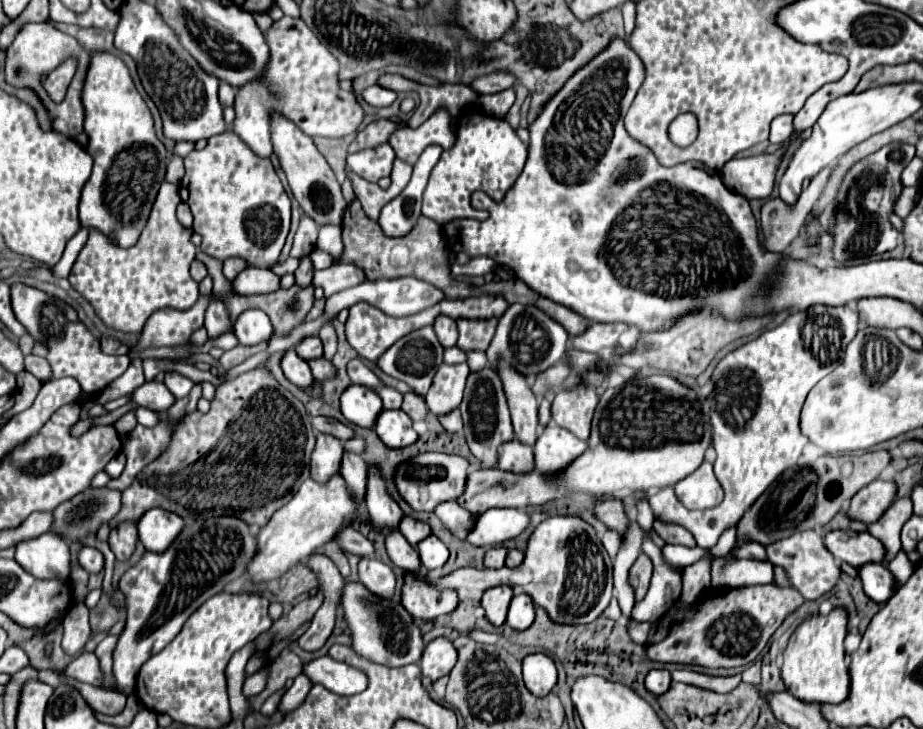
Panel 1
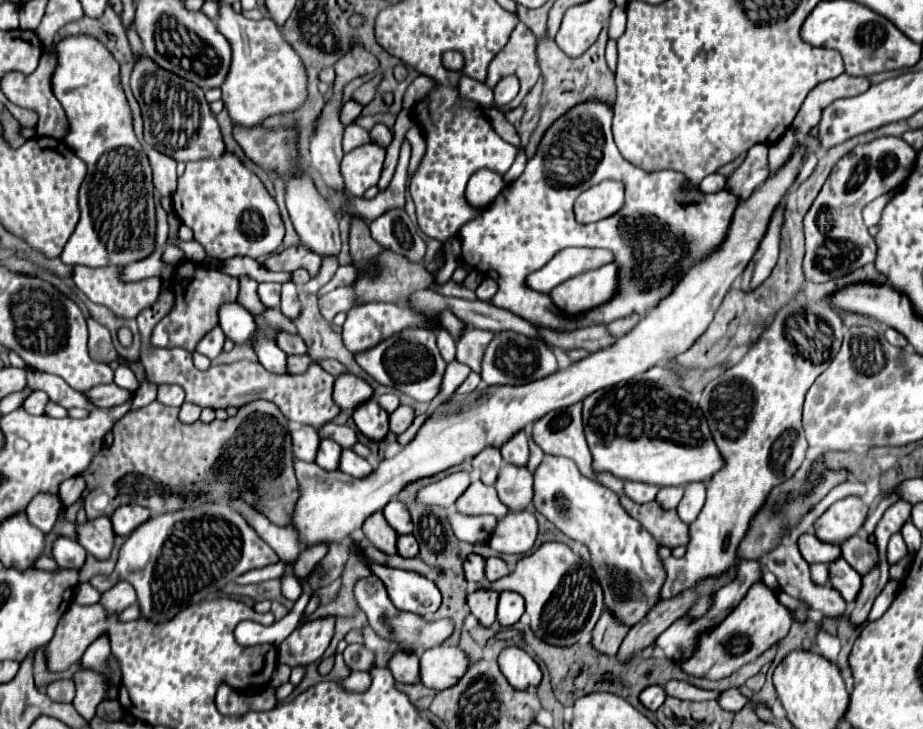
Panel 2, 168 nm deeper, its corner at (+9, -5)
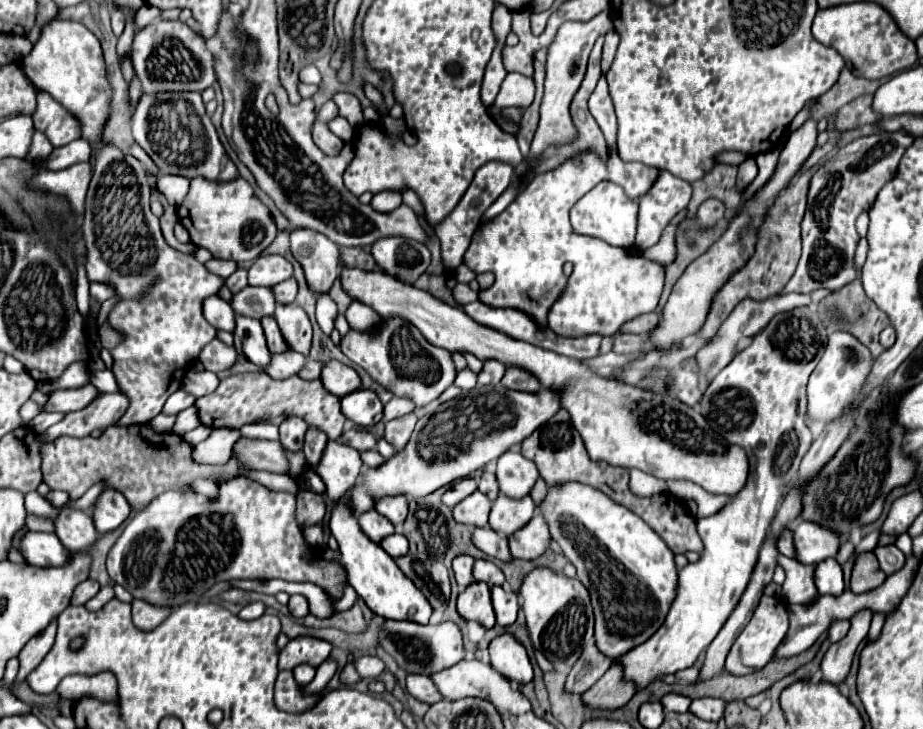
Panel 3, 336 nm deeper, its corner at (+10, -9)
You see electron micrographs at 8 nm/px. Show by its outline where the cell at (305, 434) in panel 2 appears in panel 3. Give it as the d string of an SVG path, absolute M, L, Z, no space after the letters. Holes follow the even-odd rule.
M286 417L280 423L280 443L290 449L290 451L298 451L302 449L304 443L304 435L306 435L306 421L300 417Z

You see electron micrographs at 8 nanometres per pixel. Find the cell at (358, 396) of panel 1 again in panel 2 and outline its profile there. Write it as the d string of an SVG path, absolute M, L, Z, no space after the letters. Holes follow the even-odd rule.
M345 373L335 379L333 401L341 411L355 411L359 405L373 397L373 389L353 373Z

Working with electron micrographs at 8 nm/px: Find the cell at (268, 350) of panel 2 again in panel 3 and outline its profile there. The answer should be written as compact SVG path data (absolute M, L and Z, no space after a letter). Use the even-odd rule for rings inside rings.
M236 315L236 327L232 335L234 335L234 347L238 355L242 355L244 351L244 357L256 363L258 367L264 367L270 361L270 351L266 347L264 331L258 319Z

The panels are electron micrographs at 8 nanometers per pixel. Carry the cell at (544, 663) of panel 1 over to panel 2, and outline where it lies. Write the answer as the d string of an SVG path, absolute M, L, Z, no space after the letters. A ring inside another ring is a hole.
M517 647L501 651L499 667L501 667L503 675L507 677L507 681L519 691L537 687L543 677L543 673L541 673L539 665L533 661L533 657L529 657L523 649L517 649Z

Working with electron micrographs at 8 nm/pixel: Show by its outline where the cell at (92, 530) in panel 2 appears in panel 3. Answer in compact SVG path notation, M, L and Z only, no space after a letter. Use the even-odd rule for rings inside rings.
M64 507L54 519L54 533L64 545L64 549L68 549L70 553L86 551L98 539L92 517L84 511L70 509L70 507Z

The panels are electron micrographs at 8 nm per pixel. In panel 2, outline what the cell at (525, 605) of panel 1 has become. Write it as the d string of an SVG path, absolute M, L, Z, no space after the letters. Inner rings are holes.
M503 591L499 597L499 607L497 607L497 621L503 627L515 625L523 615L523 599L521 595L515 595L513 591Z

